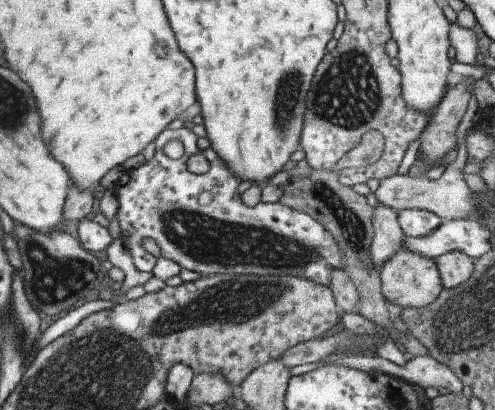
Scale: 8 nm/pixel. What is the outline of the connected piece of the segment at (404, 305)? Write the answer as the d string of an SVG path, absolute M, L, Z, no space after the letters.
M401 246L399 250L393 252L393 256L383 262L379 270L380 290L383 297L400 306L401 309L425 307L434 302L441 292L441 278L435 260L419 256L407 248Z

